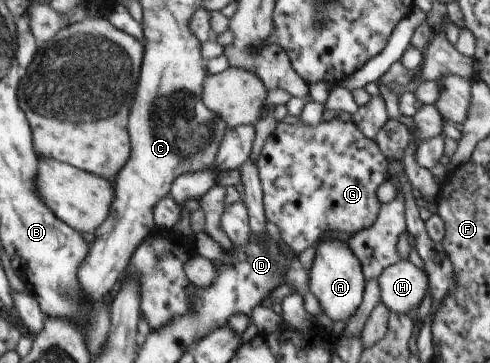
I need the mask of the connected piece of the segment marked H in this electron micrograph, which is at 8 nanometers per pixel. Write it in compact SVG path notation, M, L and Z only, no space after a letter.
M397 261L378 276L380 300L393 313L407 315L416 312L428 292L425 271L409 261Z

